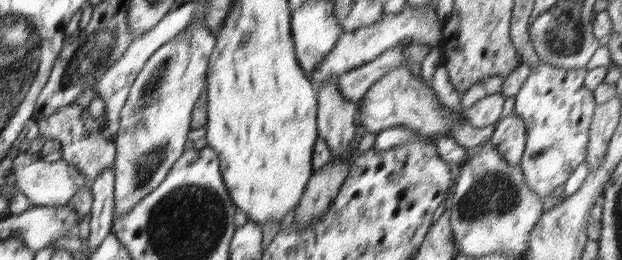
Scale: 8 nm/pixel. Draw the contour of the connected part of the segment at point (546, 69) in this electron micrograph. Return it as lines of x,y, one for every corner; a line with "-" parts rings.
540,63
531,67
531,73
514,96
514,111
524,122
526,128
525,150
518,166
523,171
525,182
537,196
546,197
553,193
554,189
569,178
569,175
581,164
586,157
586,148
589,138
590,122
597,108
592,90
585,88
584,78
587,69
583,68
557,68
552,64

